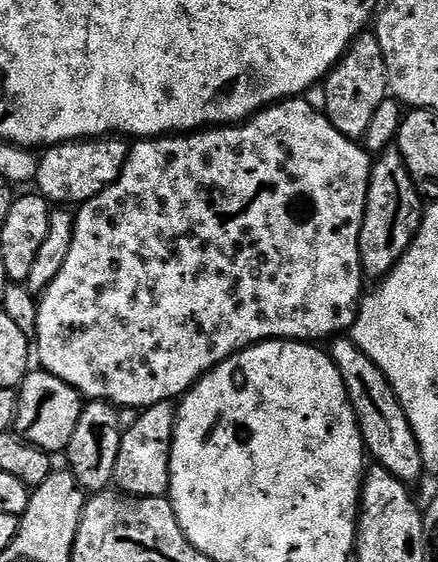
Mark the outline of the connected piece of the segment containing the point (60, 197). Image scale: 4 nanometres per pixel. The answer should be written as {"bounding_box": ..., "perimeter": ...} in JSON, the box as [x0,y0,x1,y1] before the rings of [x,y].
{"bounding_box":[35,134,129,206],"perimeter":[[[116,134],[107,138],[68,140],[65,144],[53,144],[43,153],[45,156],[39,157],[35,191],[56,206],[84,204],[90,198],[102,194],[102,190],[106,190],[106,186],[110,186],[118,174],[122,174],[129,147],[129,141]]]}

